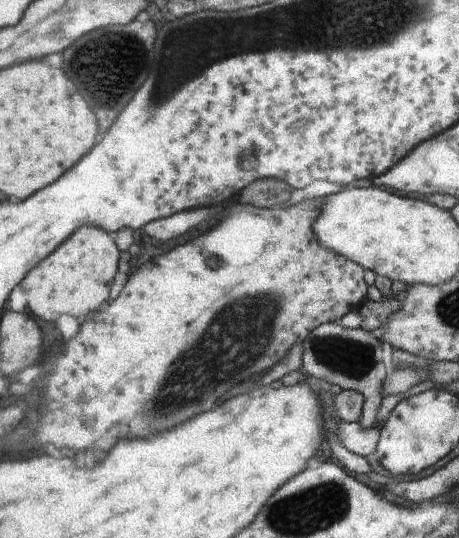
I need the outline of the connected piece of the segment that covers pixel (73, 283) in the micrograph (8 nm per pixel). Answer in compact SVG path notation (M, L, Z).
M86 224L79 227L46 259L42 259L38 266L31 268L30 273L20 284L27 296L27 308L32 311L32 314L46 322L55 322L62 314L70 314L80 320L86 314L92 314L96 308L100 308L108 300L110 284L118 270L118 258L120 258L118 247L104 229Z

